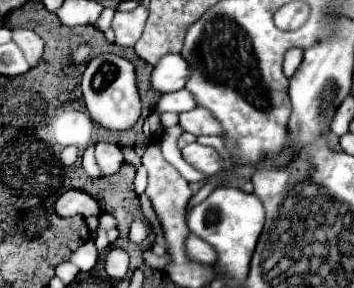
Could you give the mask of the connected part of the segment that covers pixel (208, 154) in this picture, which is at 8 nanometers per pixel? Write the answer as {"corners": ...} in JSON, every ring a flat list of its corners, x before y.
{"corners":[[190,143,182,149,182,157,196,169,204,171,206,175,214,175,218,171,222,171,224,163,220,159,220,155,216,153,216,149,212,147,204,147,200,143]]}

